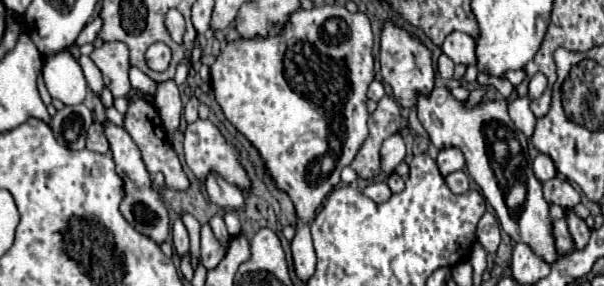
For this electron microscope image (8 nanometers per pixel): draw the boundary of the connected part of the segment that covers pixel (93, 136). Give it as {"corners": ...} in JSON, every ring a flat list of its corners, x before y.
{"corners":[[97,122,87,132,87,148,93,150,93,152,99,152,99,154,109,152,109,142,107,142,107,138,103,134,103,128]]}

